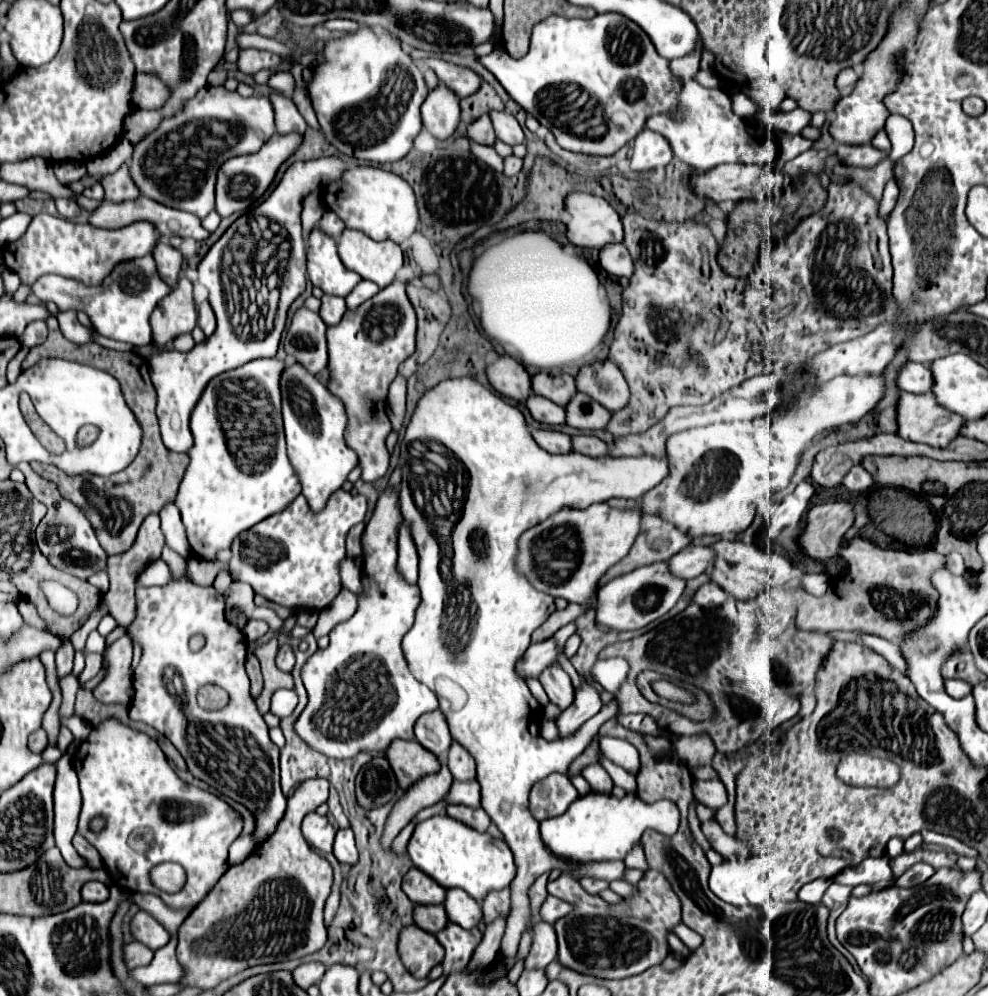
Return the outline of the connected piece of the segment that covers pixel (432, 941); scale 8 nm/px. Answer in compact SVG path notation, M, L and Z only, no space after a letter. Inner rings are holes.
M411 925L401 931L399 955L411 975L425 979L429 971L443 961L445 951L431 933L425 933L417 925Z

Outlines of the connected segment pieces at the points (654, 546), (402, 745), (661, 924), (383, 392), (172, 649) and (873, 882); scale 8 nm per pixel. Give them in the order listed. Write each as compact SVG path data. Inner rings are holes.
M645 515L643 525L641 525L641 535L637 537L633 549L629 551L629 555L621 563L617 563L601 579L601 585L611 581L617 575L629 573L629 571L633 571L633 569L637 569L641 565L649 565L649 563L655 563L655 561L667 561L677 551L691 545L695 539L697 537L683 533L681 529L673 527L673 523L667 523L661 517Z
M395 739L387 749L387 759L403 791L413 787L413 783L425 775L435 775L441 769L439 759L431 751L423 749L417 741Z
M655 869L645 873L637 889L639 895L625 899L621 905L609 905L601 897L589 895L569 873L549 881L547 891L553 897L573 903L574 907L571 914L554 924L559 943L559 963L577 973L601 979L631 977L661 963L669 955L665 937L677 923L681 923L681 901L677 899L677 893L673 893L673 887L669 887L665 875ZM579 917L585 917L585 929L567 929L573 919Z
M403 281L387 285L355 311L347 311L339 325L327 329L331 371L327 387L345 405L349 417L347 445L357 451L359 465L363 467L361 479L369 483L381 479L389 469L389 453L385 449L385 437L391 433L391 423L385 415L387 389L397 375L399 363L415 351L417 315L405 287Z
M163 545L163 561L171 567L175 581L167 583L165 587L139 587L137 619L129 625L133 637L143 647L141 663L133 675L135 695L129 705L129 717L163 733L183 755L193 777L205 781L221 795L245 805L255 817L255 845L261 845L265 839L269 839L269 835L273 835L273 831L277 831L277 823L281 823L285 815L287 799L279 785L279 747L271 741L269 727L249 695L249 677L245 671L245 635L227 623L223 595L219 595L213 587L199 587L183 577L187 561L181 559L177 551ZM195 633L203 633L207 643L201 651L193 653L193 691L185 691L183 677L177 671L185 671L189 665L189 639ZM205 685L219 685L221 689L229 691L229 705L219 711L201 709L197 703L197 691ZM187 717L199 723L199 727L191 725Z
M883 855L879 859L865 859L857 867L847 867L839 875L833 877L835 883L857 887L857 885L869 885L873 891L883 891L885 887L895 885L893 871L889 867L889 857Z

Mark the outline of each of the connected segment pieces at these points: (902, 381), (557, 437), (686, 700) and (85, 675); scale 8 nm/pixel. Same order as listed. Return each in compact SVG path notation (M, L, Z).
M907 363L897 379L899 389L909 393L929 393L933 391L933 373L927 365L921 363Z
M535 431L533 439L537 441L539 447L543 447L547 453L553 455L563 455L563 453L573 453L571 437L559 431Z
M653 681L651 683L653 691L663 697L663 699L669 699L669 701L677 701L677 703L683 703L683 705L693 705L695 703L695 695L671 681Z
M87 654L87 661L85 661L85 668L81 675L79 675L79 681L81 683L87 683L91 681L97 673L99 673L102 667L102 655Z

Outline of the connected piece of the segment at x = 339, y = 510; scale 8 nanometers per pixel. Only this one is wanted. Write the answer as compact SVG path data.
M339 489L335 495L331 495L329 505L317 515L311 513L305 497L299 495L293 503L287 505L285 511L279 511L279 513L263 519L261 523L257 523L253 529L241 533L233 541L233 549L231 549L233 559L229 563L225 563L223 567L231 571L235 581L249 583L255 593L267 597L273 603L285 605L293 611L295 609L317 609L317 611L321 611L327 605L331 605L331 601L343 589L339 567L341 567L343 559L347 557L345 539L347 539L347 533L351 531L351 527L365 521L365 515L367 515L367 497L365 495L351 495L349 491Z

